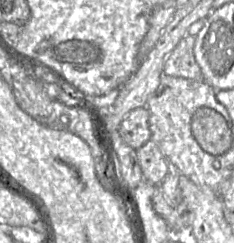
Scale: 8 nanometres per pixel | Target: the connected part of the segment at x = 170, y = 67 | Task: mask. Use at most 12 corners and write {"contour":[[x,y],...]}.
{"contour":[[185,35],[167,56],[163,73],[203,80],[194,57],[195,36]]}

